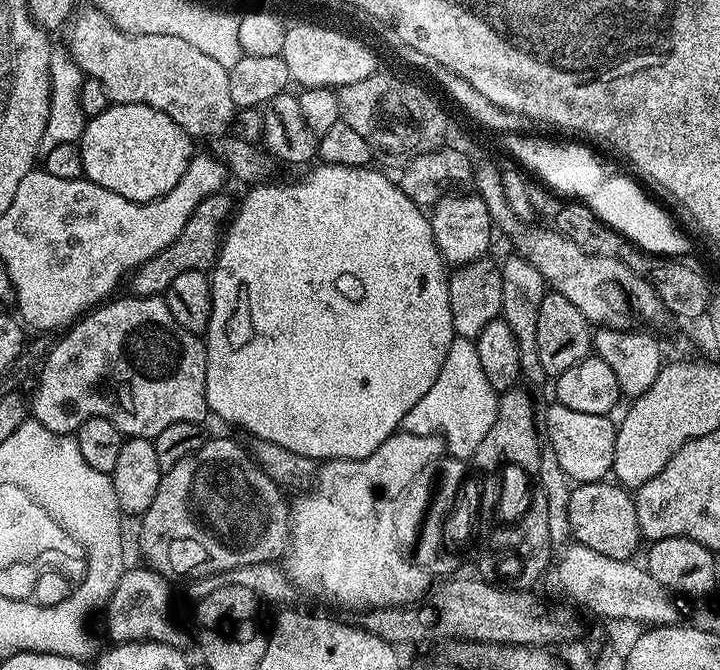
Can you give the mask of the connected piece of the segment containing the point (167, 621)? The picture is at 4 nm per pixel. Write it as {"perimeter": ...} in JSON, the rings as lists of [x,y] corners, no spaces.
{"perimeter":[[[147,566],[129,567],[118,578],[114,594],[110,594],[103,609],[104,628],[108,631],[109,641],[129,644],[131,640],[153,640],[159,644],[169,644],[183,649],[188,636],[176,625],[176,616],[172,613],[172,588],[167,579]]]}

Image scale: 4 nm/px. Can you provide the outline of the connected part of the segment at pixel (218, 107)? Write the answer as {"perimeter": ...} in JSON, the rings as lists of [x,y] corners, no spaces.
{"perimeter":[[[91,6],[85,8],[86,10],[73,17],[72,26],[69,25],[68,53],[83,75],[103,86],[109,101],[117,104],[148,105],[152,109],[160,110],[196,140],[211,140],[225,135],[231,129],[229,126],[234,122],[236,107],[230,95],[228,71],[220,62],[202,50],[195,49],[190,42],[185,42],[182,38],[166,34],[130,35],[115,28],[100,11]]]}

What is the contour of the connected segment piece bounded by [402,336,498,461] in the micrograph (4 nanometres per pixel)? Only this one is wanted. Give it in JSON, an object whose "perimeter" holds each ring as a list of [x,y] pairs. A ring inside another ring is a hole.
{"perimeter":[[[456,336],[450,342],[450,350],[446,350],[446,362],[442,362],[442,370],[438,370],[434,386],[430,386],[422,402],[418,402],[418,406],[406,414],[402,428],[419,436],[439,436],[447,455],[467,461],[476,453],[478,446],[482,446],[482,438],[486,438],[490,426],[494,426],[497,414],[498,393],[482,371],[482,361],[478,359],[475,343]]]}

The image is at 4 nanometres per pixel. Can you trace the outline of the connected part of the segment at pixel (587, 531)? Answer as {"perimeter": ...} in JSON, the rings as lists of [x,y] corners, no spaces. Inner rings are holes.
{"perimeter":[[[601,482],[599,484],[576,484],[569,494],[569,522],[572,531],[571,539],[582,546],[590,546],[590,550],[598,550],[598,554],[606,554],[606,558],[615,560],[632,560],[636,547],[642,544],[638,514],[633,493],[619,483]]]}

